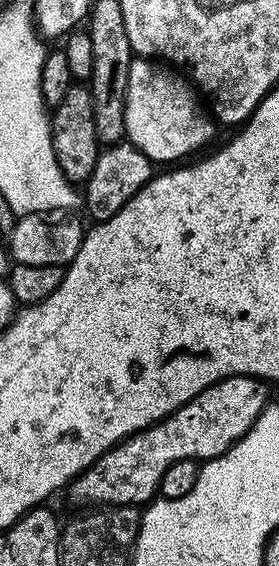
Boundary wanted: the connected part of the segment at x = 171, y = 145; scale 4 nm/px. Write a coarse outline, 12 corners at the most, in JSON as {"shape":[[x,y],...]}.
{"shape":[[133,58],[127,142],[156,165],[206,146],[213,116],[193,84]]}

